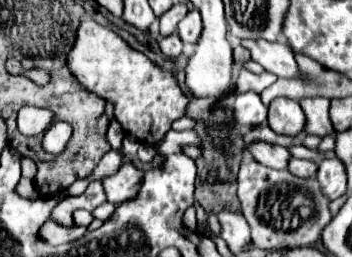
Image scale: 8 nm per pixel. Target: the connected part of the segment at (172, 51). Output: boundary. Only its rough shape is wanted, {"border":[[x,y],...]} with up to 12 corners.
{"border":[[178,33],[162,37],[158,45],[166,57],[182,53]]}

